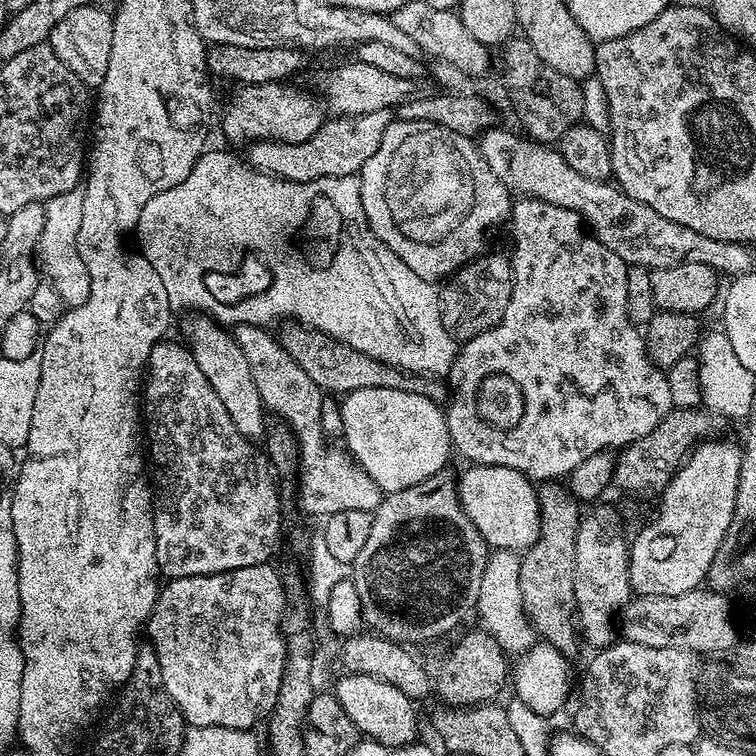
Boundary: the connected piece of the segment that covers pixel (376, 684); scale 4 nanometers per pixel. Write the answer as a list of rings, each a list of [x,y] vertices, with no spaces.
[[[344,674],[334,687],[336,701],[346,710],[350,722],[360,731],[361,737],[377,740],[382,746],[401,748],[417,743],[420,720],[416,717],[417,705],[398,686],[382,682],[382,678],[370,678],[366,674]]]

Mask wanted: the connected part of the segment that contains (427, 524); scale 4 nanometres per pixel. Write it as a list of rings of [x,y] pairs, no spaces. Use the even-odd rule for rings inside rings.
[[[445,470],[434,474],[430,478],[426,478],[426,482],[418,482],[418,486],[410,486],[406,490],[387,493],[381,499],[375,512],[372,513],[370,534],[366,537],[366,542],[362,546],[358,558],[353,560],[350,565],[350,579],[354,586],[357,587],[358,599],[361,602],[361,616],[365,625],[375,635],[384,636],[387,640],[393,640],[405,646],[424,644],[427,640],[436,640],[439,636],[444,636],[447,632],[454,631],[463,622],[464,615],[467,612],[471,613],[475,609],[476,599],[482,586],[482,574],[488,565],[488,557],[490,555],[488,544],[482,538],[482,534],[478,534],[474,522],[470,522],[470,518],[466,518],[466,514],[460,505],[460,489],[457,477],[455,475],[451,476],[450,473],[451,471]]]

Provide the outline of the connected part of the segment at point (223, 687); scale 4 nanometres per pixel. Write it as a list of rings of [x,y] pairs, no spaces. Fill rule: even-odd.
[[[266,563],[258,566],[242,566],[238,570],[219,572],[209,576],[187,576],[177,580],[168,580],[165,583],[165,588],[163,585],[156,593],[156,601],[151,614],[148,616],[146,636],[156,652],[158,666],[162,666],[162,682],[166,686],[166,694],[170,694],[170,698],[178,706],[178,710],[193,728],[242,728],[252,730],[257,727],[255,724],[260,719],[261,723],[276,705],[278,690],[282,686],[286,645],[284,632],[280,629],[280,623],[284,620],[284,581],[281,573],[279,571],[275,572],[272,567],[271,563]]]

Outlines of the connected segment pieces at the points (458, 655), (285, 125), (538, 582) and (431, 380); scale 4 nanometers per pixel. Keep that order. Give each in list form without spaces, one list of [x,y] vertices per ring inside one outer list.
[[[483,630],[468,632],[448,652],[440,677],[434,680],[435,695],[440,695],[445,705],[466,708],[486,704],[497,699],[496,695],[510,680],[510,660],[498,641]]]
[[[287,83],[246,84],[237,87],[232,101],[224,108],[220,128],[232,144],[247,146],[257,140],[273,140],[277,144],[306,142],[323,126],[326,109],[315,95],[303,92],[300,88],[287,88]]]
[[[545,480],[537,487],[540,499],[540,533],[538,538],[523,549],[520,556],[522,602],[528,623],[543,643],[552,644],[562,653],[572,654],[578,644],[578,625],[574,619],[574,546],[582,519],[581,501],[572,497],[567,483]]]
[[[298,324],[287,325],[279,342],[302,370],[306,371],[310,380],[321,388],[321,391],[329,392],[338,396],[345,396],[354,390],[360,389],[398,389],[406,390],[407,393],[422,394],[432,401],[442,404],[447,401],[449,391],[447,383],[441,379],[428,376],[417,376],[401,369],[378,362],[361,351],[356,351],[345,343],[338,343],[321,332],[306,329]]]

